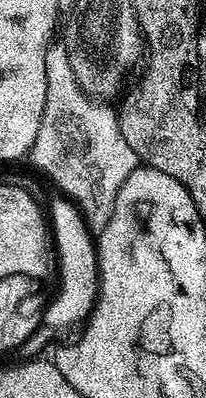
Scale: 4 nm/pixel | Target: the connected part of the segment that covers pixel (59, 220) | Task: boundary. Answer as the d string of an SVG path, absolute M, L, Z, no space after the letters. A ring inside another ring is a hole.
M61 194L54 196L50 204L50 212L48 208L48 216L52 229L52 244L56 253L56 268L60 270L61 287L56 300L47 303L42 322L52 330L62 330L89 317L100 291L100 277L97 245L93 233L72 200Z

